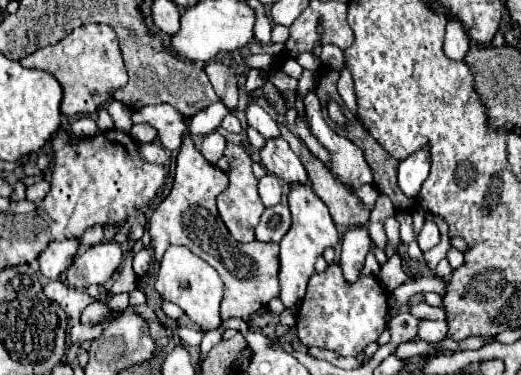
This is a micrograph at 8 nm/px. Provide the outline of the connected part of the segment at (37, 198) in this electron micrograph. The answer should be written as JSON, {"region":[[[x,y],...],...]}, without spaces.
{"region":[[[40,180],[40,182],[36,182],[36,184],[32,184],[32,186],[26,188],[26,200],[30,200],[30,202],[42,202],[44,196],[48,194],[48,190],[50,190],[50,184],[46,180]]]}

